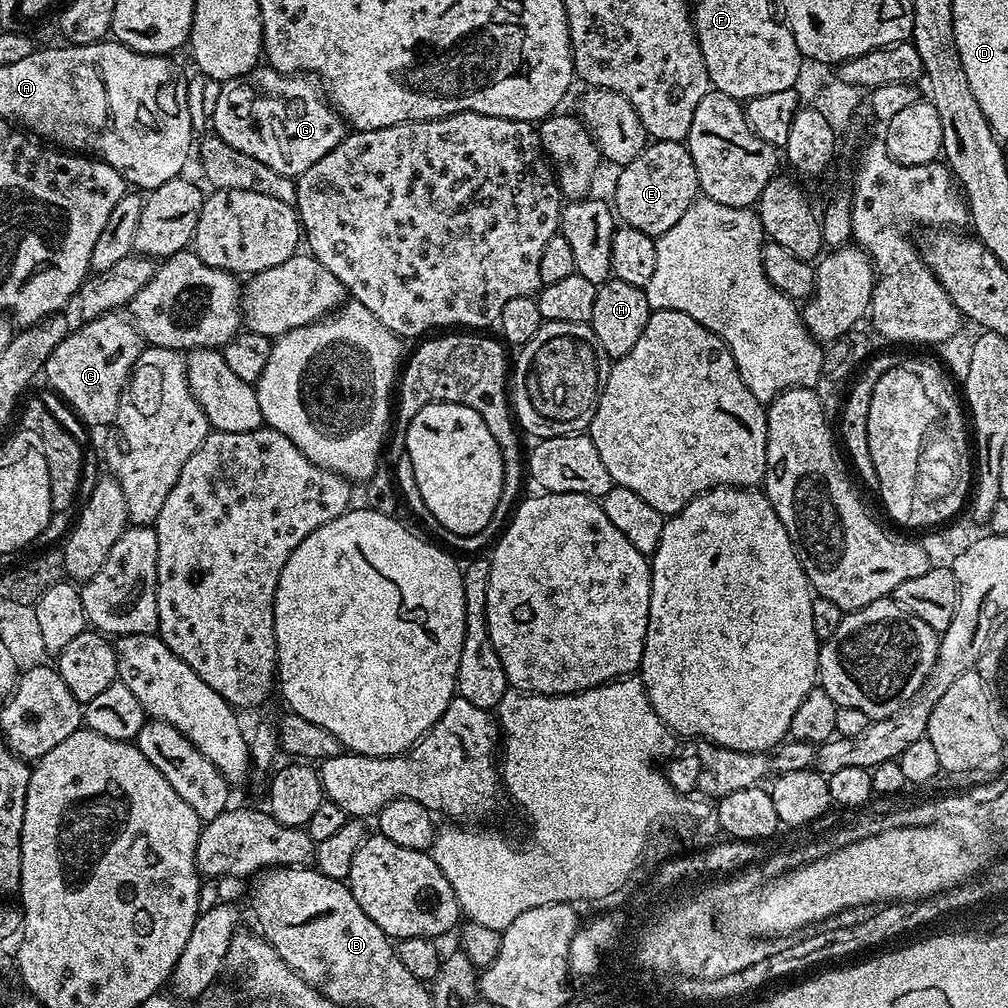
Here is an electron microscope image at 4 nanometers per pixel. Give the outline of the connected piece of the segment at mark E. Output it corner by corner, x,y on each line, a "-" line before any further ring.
658,140
643,148
638,158
623,165
618,178
614,212
627,227
658,238
666,234
666,230
670,230
682,214
686,214
699,192
698,174
694,170
694,158
690,158
687,143

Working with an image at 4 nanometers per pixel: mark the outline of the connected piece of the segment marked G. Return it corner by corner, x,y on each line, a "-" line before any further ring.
257,66
244,76
239,76
233,80
225,80
219,85
220,93
217,94
216,105
212,108
211,131
220,136
222,142
230,142
230,146
234,146
234,150
242,150
242,154
250,154
250,158
258,158
258,162
266,162
266,166
270,166
270,170
278,170
278,174
298,178
306,170
310,170
310,166
314,166
314,162
318,162
318,158
326,158
326,154
330,154
330,150
334,150
334,146
338,146
346,135
346,125
340,119
340,113
332,107
331,103
326,99
325,93
321,89
320,92
316,89
315,83
317,84
317,81
307,75
276,72
267,66

